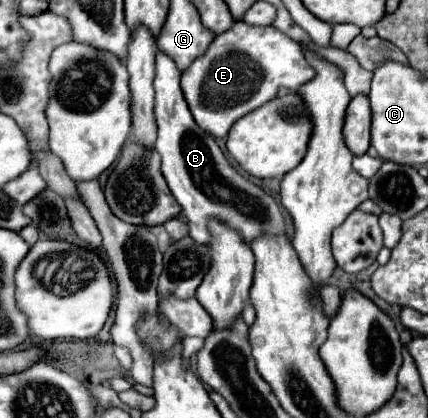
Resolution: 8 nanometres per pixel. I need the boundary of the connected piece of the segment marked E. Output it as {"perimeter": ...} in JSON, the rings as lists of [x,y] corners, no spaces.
{"perimeter":[[[236,21],[232,29],[228,29],[222,35],[216,35],[210,43],[208,51],[198,57],[184,73],[182,73],[182,91],[184,99],[190,107],[190,113],[200,129],[214,137],[226,137],[234,121],[244,117],[246,113],[254,111],[256,107],[264,105],[266,101],[274,99],[278,93],[278,87],[286,89],[300,89],[304,83],[314,79],[314,69],[304,57],[304,49],[300,43],[290,39],[286,33],[282,33],[276,27],[260,27],[260,25],[248,25],[244,21]]]}

